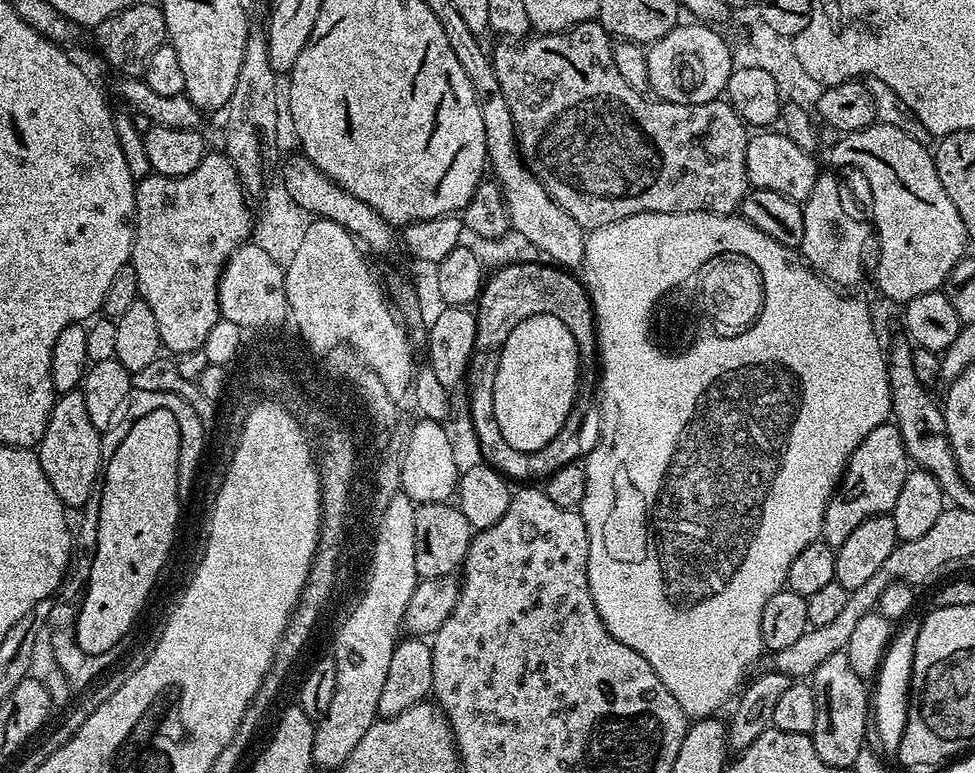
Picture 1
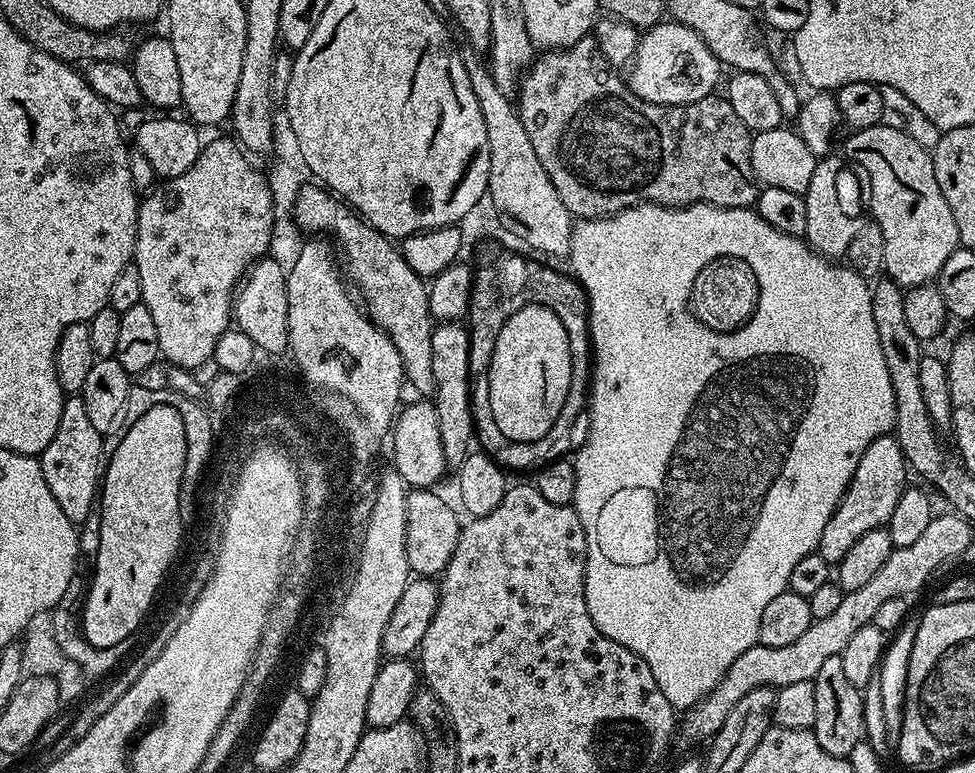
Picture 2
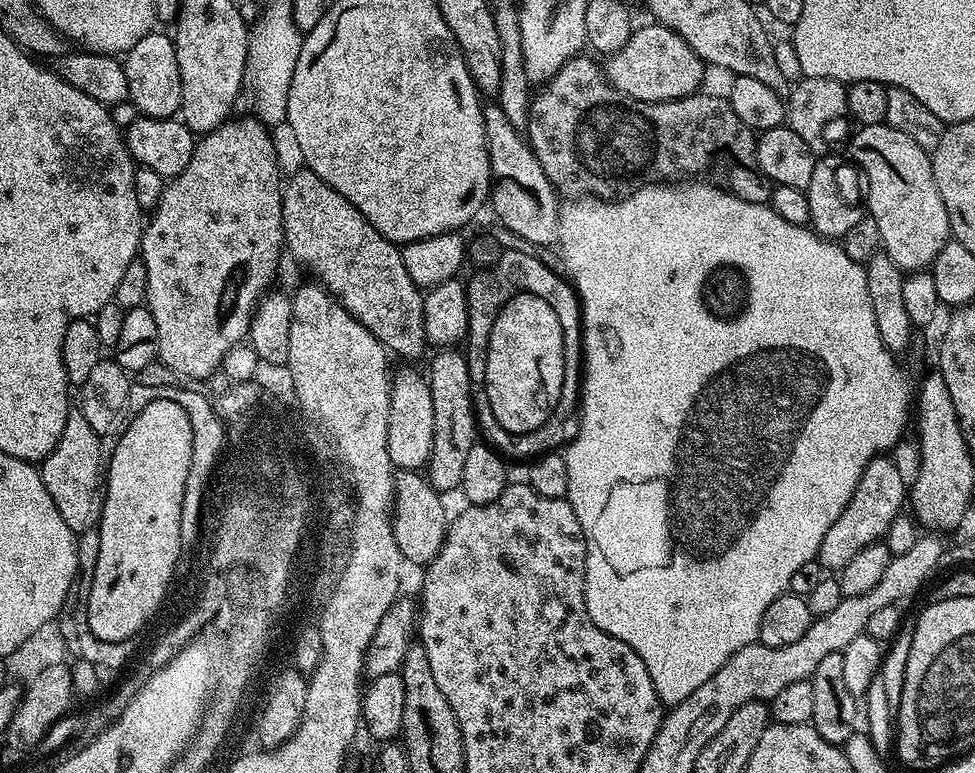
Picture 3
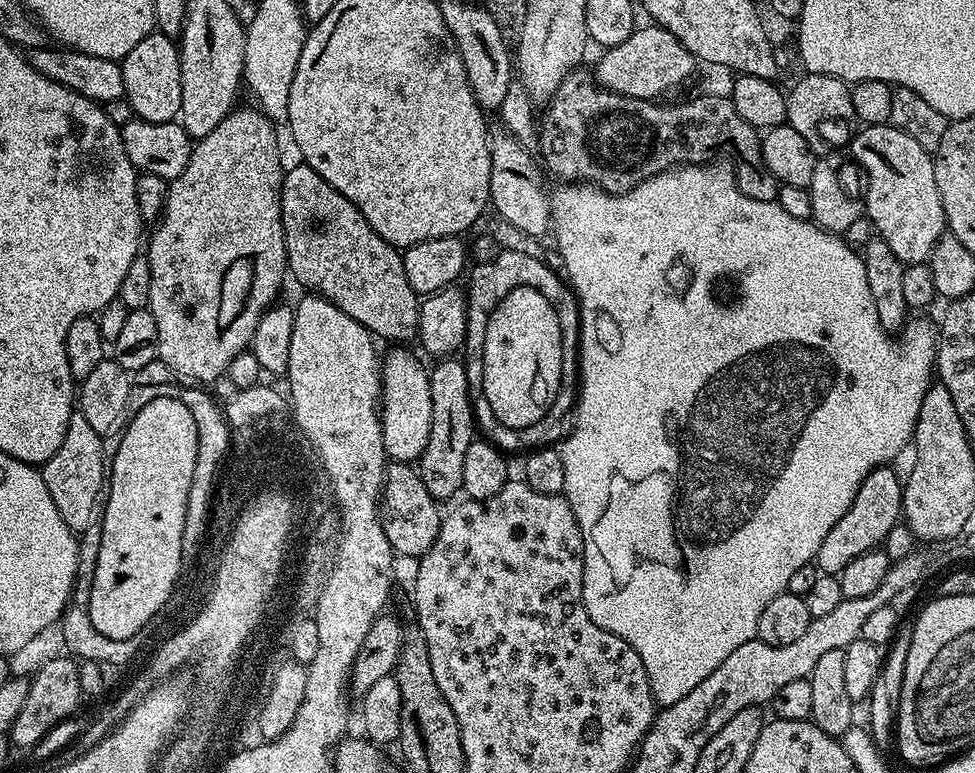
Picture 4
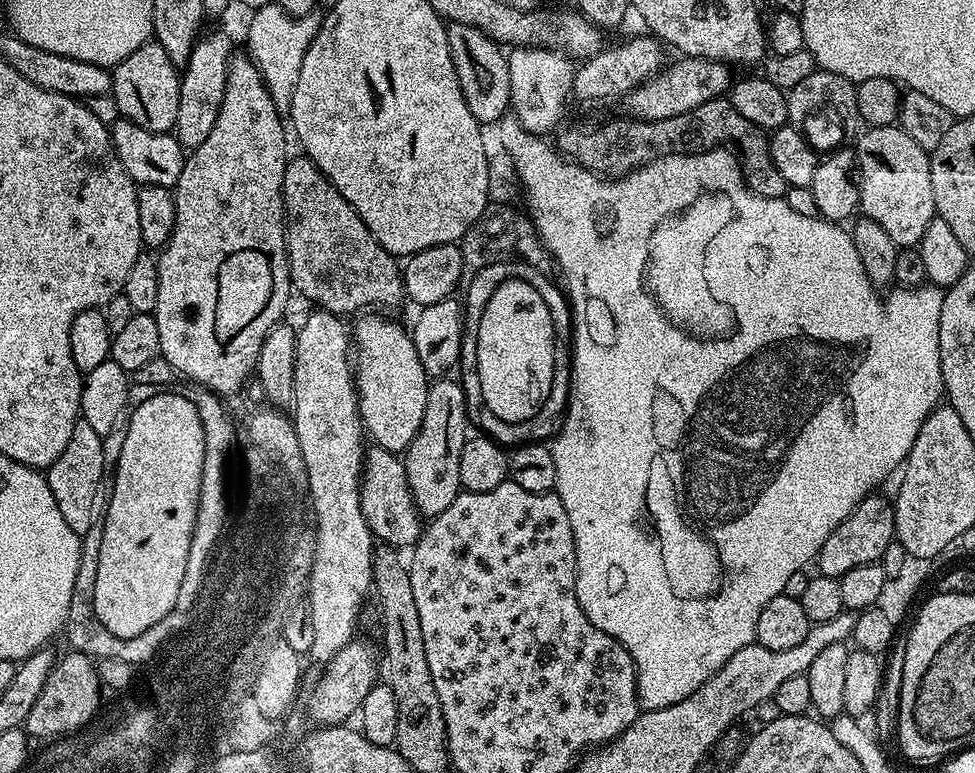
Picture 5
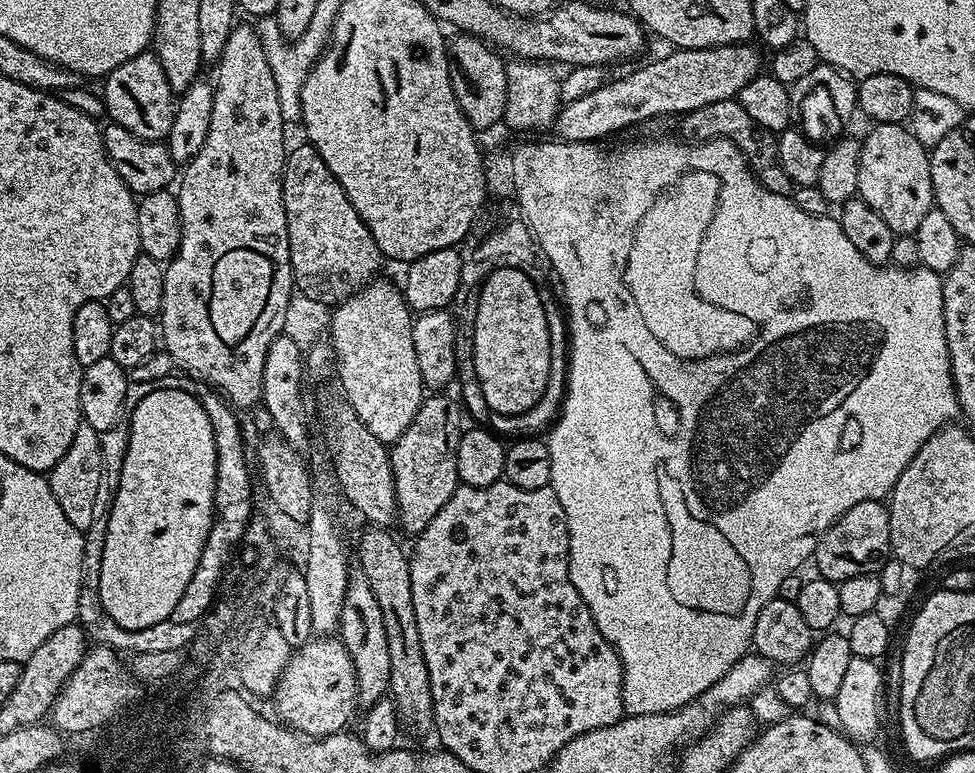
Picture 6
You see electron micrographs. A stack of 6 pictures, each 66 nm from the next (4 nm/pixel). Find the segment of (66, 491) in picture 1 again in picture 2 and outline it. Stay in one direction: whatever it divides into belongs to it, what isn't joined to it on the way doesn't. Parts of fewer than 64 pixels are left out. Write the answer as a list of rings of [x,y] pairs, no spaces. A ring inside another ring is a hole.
[[[72,394],[62,406],[62,418],[58,421],[54,439],[38,457],[42,478],[46,478],[50,494],[54,494],[54,502],[62,506],[62,514],[66,514],[66,518],[70,518],[70,522],[77,526],[84,523],[98,504],[98,493],[102,488],[102,465],[106,460],[103,440],[104,437],[90,423],[83,395]]]

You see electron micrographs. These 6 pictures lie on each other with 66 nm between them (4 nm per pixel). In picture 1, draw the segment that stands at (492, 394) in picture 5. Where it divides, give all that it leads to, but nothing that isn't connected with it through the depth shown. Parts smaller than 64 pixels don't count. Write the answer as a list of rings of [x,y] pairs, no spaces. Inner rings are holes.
[[[534,314],[533,317],[513,324],[506,342],[498,350],[493,396],[494,417],[498,420],[502,438],[506,438],[506,442],[514,446],[514,450],[519,452],[540,450],[562,430],[566,414],[570,414],[572,403],[578,394],[578,385],[582,379],[580,364],[582,357],[574,335],[554,315]]]

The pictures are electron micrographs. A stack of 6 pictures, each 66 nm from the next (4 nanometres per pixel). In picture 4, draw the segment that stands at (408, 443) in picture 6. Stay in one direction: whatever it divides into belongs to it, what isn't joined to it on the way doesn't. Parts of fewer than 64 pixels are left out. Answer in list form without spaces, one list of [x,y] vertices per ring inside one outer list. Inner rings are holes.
[[[440,358],[431,365],[428,381],[432,395],[432,425],[426,450],[420,455],[418,471],[426,490],[437,502],[445,502],[461,491],[462,461],[474,439],[473,393],[466,382],[463,359]]]

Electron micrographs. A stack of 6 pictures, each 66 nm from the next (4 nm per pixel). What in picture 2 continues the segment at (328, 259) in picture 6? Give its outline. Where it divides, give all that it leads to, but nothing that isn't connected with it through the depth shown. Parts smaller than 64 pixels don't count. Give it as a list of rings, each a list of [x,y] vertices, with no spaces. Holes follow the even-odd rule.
[[[316,182],[304,184],[294,202],[292,219],[301,233],[336,239],[335,247],[340,247],[344,255],[343,275],[356,283],[368,319],[388,335],[390,342],[394,342],[404,363],[407,387],[413,388],[417,397],[435,397],[432,357],[434,321],[428,305],[428,284],[417,272],[412,272],[410,266],[406,266],[406,258],[402,258],[399,247],[367,223],[359,212],[349,208],[339,196]]]

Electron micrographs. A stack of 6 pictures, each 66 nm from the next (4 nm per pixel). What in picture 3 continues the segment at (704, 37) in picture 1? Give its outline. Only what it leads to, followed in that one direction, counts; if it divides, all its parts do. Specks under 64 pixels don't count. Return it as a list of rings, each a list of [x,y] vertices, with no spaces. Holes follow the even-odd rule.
[[[651,22],[645,28],[637,27],[629,41],[606,62],[608,83],[622,94],[635,100],[657,104],[659,100],[680,100],[693,95],[704,80],[706,65],[700,55],[685,40],[665,24]]]

